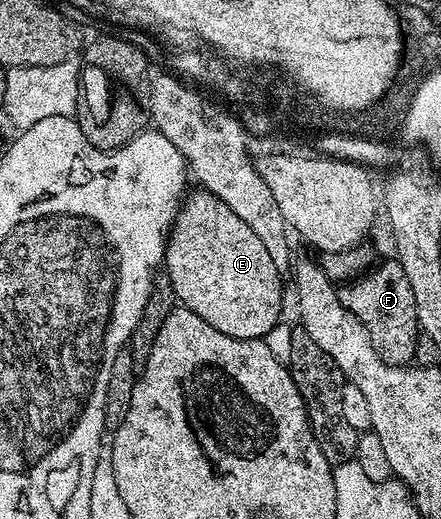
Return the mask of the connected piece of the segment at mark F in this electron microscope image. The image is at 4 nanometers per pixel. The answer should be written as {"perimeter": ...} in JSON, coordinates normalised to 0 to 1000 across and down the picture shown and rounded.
{"perimeter":[[[882,499],[857,511],[769,551],[776,592],[803,605],[821,622],[821,630],[830,630],[830,645],[839,645],[839,661],[848,661],[848,676],[857,676],[862,690],[887,703],[923,703],[943,686],[943,657],[955,644],[939,592],[939,559],[921,538],[921,522],[912,522],[907,503]]]}

